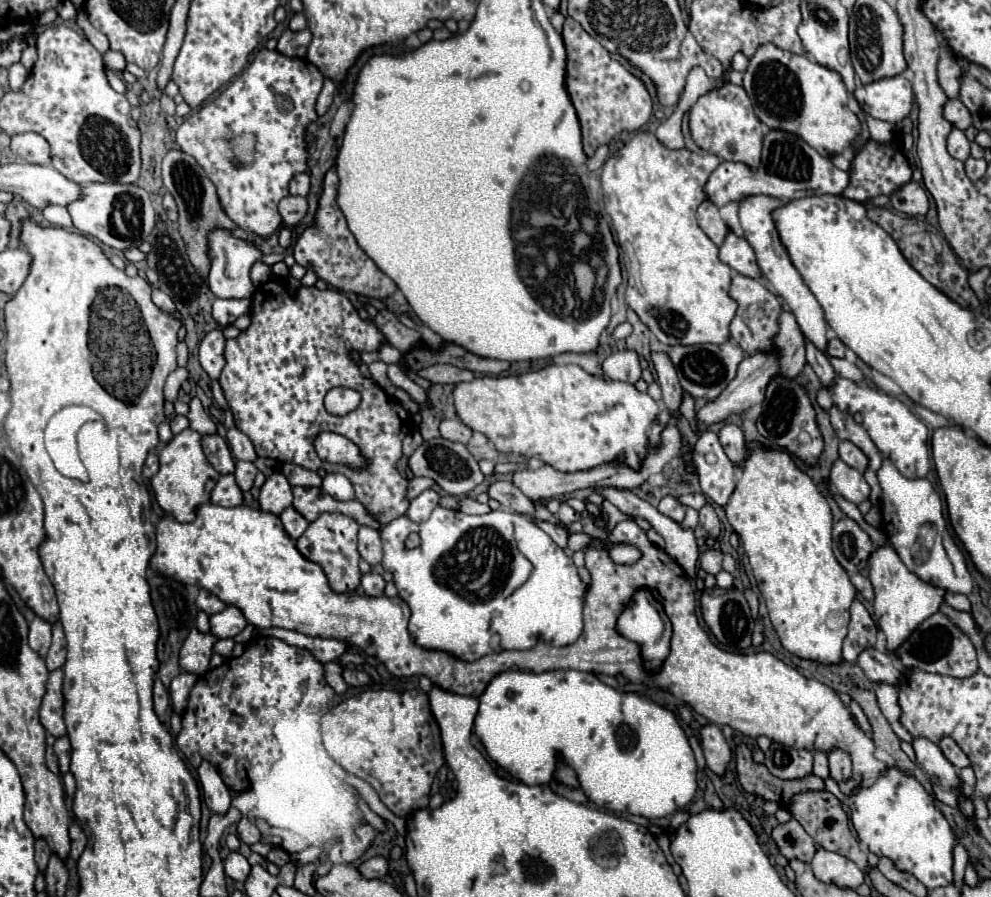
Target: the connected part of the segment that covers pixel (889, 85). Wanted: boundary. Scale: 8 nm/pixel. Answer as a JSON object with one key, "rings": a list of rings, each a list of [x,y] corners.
{"rings":[[[886,77],[854,91],[860,109],[874,119],[900,123],[912,109],[912,85],[902,77]]]}

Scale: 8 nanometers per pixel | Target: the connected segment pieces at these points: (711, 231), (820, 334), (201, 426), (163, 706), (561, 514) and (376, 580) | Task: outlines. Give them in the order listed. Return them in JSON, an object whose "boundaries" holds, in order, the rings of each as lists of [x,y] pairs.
{"boundaries":[[[[704,201],[704,203],[698,207],[696,217],[698,217],[700,229],[720,247],[720,245],[724,243],[724,237],[728,235],[728,227],[726,227],[726,223],[724,223],[722,217],[720,217],[718,207],[716,207],[712,201]]],[[[754,195],[754,197],[746,197],[740,201],[740,207],[738,207],[738,215],[740,215],[740,223],[742,223],[742,229],[744,229],[744,235],[746,235],[746,241],[752,245],[754,253],[756,253],[756,259],[758,259],[758,265],[762,269],[762,275],[764,279],[768,281],[768,285],[772,287],[774,293],[778,293],[792,309],[792,313],[796,315],[796,321],[802,329],[802,333],[818,347],[818,349],[826,349],[826,323],[824,323],[824,311],[820,307],[820,303],[816,301],[816,297],[812,295],[812,291],[806,287],[806,283],[802,281],[800,273],[794,269],[794,265],[790,263],[788,255],[786,255],[786,249],[784,245],[780,243],[780,237],[778,237],[778,231],[776,231],[776,225],[772,221],[772,211],[776,207],[780,207],[782,201],[780,199],[774,199],[774,197],[766,197],[766,195]]],[[[192,399],[190,401],[190,411],[188,411],[188,421],[190,421],[190,429],[192,431],[198,431],[200,435],[206,435],[206,433],[216,433],[216,425],[214,421],[208,417],[208,413],[204,411],[200,399]]],[[[156,677],[156,681],[154,681],[154,711],[156,711],[156,715],[164,715],[168,705],[170,705],[170,695],[164,689],[162,681]]],[[[562,503],[562,505],[560,505],[560,511],[558,511],[558,519],[560,519],[560,523],[570,525],[570,523],[574,523],[574,521],[580,521],[582,517],[580,517],[580,513],[576,513],[568,503]]],[[[372,569],[370,573],[362,575],[362,583],[360,583],[360,587],[362,587],[362,591],[364,591],[366,595],[378,597],[378,595],[384,593],[384,579],[382,579],[380,573],[376,573],[376,571]]]]}

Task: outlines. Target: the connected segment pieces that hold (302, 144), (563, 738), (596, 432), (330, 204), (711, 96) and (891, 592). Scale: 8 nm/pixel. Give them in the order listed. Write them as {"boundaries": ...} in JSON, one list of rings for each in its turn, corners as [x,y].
{"boundaries":[[[[264,47],[256,53],[254,61],[234,83],[230,83],[214,101],[190,115],[176,131],[180,149],[192,155],[206,171],[208,179],[216,185],[222,209],[238,227],[268,237],[282,225],[278,215],[278,201],[288,195],[288,181],[292,175],[306,171],[308,153],[304,131],[308,123],[318,117],[314,105],[322,91],[322,81],[324,75],[310,61],[292,59]]],[[[570,669],[540,675],[528,671],[500,673],[482,693],[474,729],[490,759],[526,785],[548,783],[554,773],[554,751],[560,753],[562,761],[576,771],[588,799],[608,811],[660,819],[686,807],[696,793],[696,759],[672,710],[636,693],[608,687],[593,673]]],[[[548,365],[546,369],[526,375],[476,377],[470,383],[456,385],[454,407],[460,421],[470,429],[484,433],[498,451],[538,457],[562,473],[588,471],[596,465],[604,465],[604,461],[616,461],[620,455],[624,457],[624,465],[640,469],[640,461],[644,461],[648,453],[648,429],[660,411],[658,403],[648,393],[638,391],[632,383],[602,379],[586,373],[578,365]]],[[[330,169],[324,179],[324,195],[320,197],[318,213],[316,213],[316,225],[308,227],[302,237],[298,237],[294,247],[294,259],[302,267],[312,267],[314,273],[324,279],[328,285],[340,289],[340,291],[354,291],[364,293],[370,297],[388,297],[396,291],[396,283],[386,277],[376,263],[358,247],[354,235],[346,227],[346,219],[336,203],[336,189],[338,189],[338,177],[336,171]]],[[[724,83],[708,93],[704,93],[690,109],[690,133],[694,143],[708,153],[722,157],[724,161],[742,161],[752,169],[760,163],[760,149],[762,149],[762,123],[754,115],[752,103],[744,93],[744,87]]],[[[890,543],[876,547],[876,551],[872,551],[872,557],[868,559],[868,571],[870,571],[870,583],[874,587],[874,615],[878,619],[880,629],[886,635],[888,641],[888,651],[894,653],[896,647],[924,621],[928,619],[932,613],[938,611],[938,607],[944,603],[944,595],[946,591],[922,581],[916,573],[912,573],[910,569],[906,569],[906,565],[900,561],[896,549],[892,549]]]]}

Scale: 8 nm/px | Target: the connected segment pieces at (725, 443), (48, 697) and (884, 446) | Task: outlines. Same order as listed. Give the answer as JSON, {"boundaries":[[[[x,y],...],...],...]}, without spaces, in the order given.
{"boundaries":[[[[726,423],[718,431],[718,439],[720,439],[720,445],[724,447],[724,453],[728,455],[728,459],[732,463],[740,463],[744,459],[746,441],[744,441],[744,433],[742,433],[742,429],[738,425]]],[[[54,669],[48,675],[48,683],[46,683],[46,695],[42,697],[42,705],[40,705],[40,723],[44,725],[44,729],[48,733],[52,733],[54,737],[62,737],[66,735],[66,725],[62,719],[62,669]]],[[[844,377],[834,379],[832,385],[820,387],[816,393],[816,403],[820,409],[830,411],[832,407],[838,407],[840,411],[846,411],[850,415],[862,413],[864,417],[864,429],[876,443],[876,447],[890,457],[890,461],[904,473],[904,477],[926,477],[930,471],[930,451],[928,451],[928,429],[926,425],[910,413],[910,409],[896,397],[886,395],[878,389],[868,387],[866,383],[856,383]]]]}

